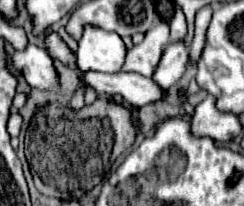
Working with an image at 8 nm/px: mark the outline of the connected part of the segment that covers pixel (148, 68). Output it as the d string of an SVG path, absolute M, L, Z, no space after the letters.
M157 25L157 27L149 29L145 33L145 39L139 45L135 45L133 49L129 49L123 71L137 71L145 77L151 77L161 59L163 47L167 43L169 43L169 27L167 25Z

